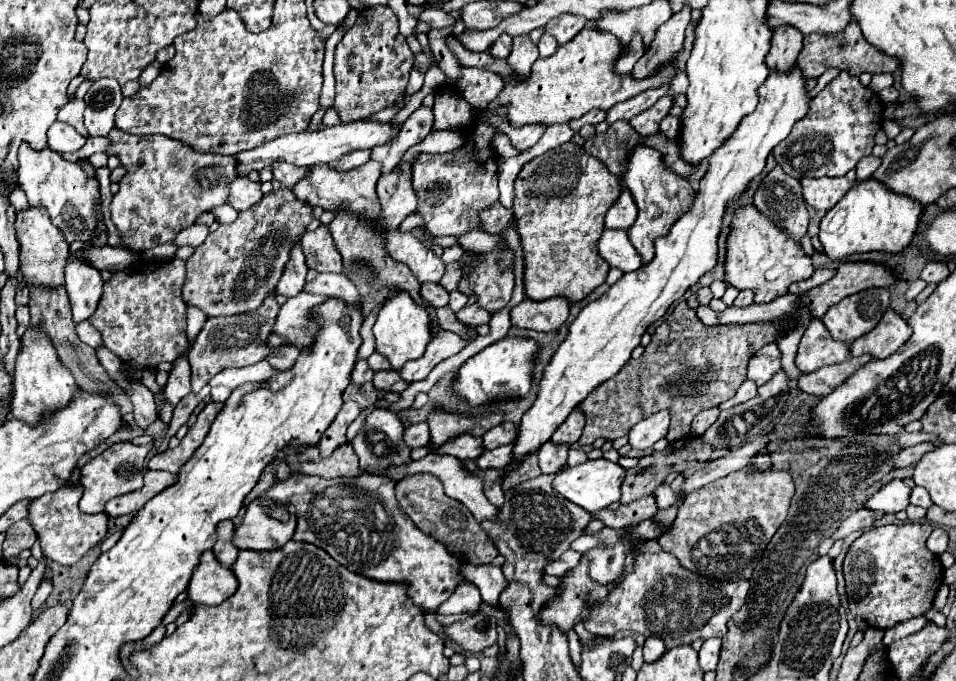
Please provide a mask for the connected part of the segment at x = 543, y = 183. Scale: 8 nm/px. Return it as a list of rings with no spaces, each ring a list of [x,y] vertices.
[[[566,142],[524,164],[514,188],[514,214],[526,264],[526,296],[530,300],[564,296],[580,302],[606,282],[610,264],[600,256],[598,240],[604,232],[604,216],[622,194],[622,184],[604,162],[588,156],[582,146]]]

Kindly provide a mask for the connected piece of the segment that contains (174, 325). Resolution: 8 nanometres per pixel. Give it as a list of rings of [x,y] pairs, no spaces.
[[[172,258],[168,262],[136,262],[132,270],[116,272],[108,282],[104,282],[102,298],[96,306],[96,312],[88,318],[88,322],[102,334],[102,342],[108,350],[120,356],[128,366],[136,368],[156,368],[160,362],[174,362],[186,348],[186,304],[180,296],[180,288],[184,284],[184,260]]]

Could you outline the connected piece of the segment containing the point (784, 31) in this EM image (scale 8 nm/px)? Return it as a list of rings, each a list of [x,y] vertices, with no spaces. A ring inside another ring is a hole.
[[[792,26],[776,28],[772,36],[772,48],[766,56],[768,68],[778,68],[782,72],[788,72],[790,68],[794,68],[796,58],[802,50],[802,38],[804,34]]]

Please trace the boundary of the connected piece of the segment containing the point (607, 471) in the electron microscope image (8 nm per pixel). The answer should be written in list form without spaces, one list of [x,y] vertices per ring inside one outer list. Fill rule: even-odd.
[[[598,458],[598,460],[586,460],[584,464],[578,464],[578,466],[570,468],[570,470],[560,472],[554,478],[554,484],[552,486],[564,498],[568,498],[570,502],[582,506],[590,514],[594,514],[598,510],[608,508],[612,502],[618,502],[620,500],[620,486],[624,482],[624,476],[626,476],[626,470],[620,464],[610,462],[610,460],[604,460],[604,458]]]

